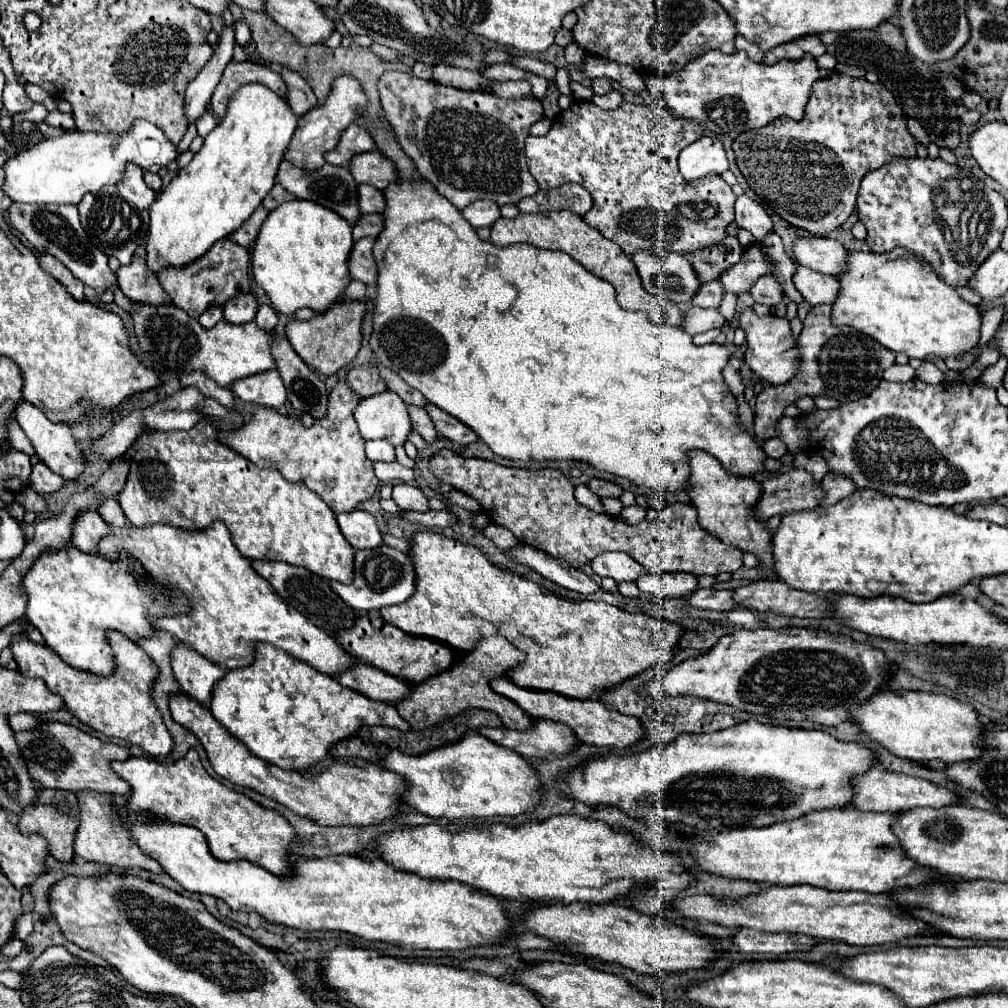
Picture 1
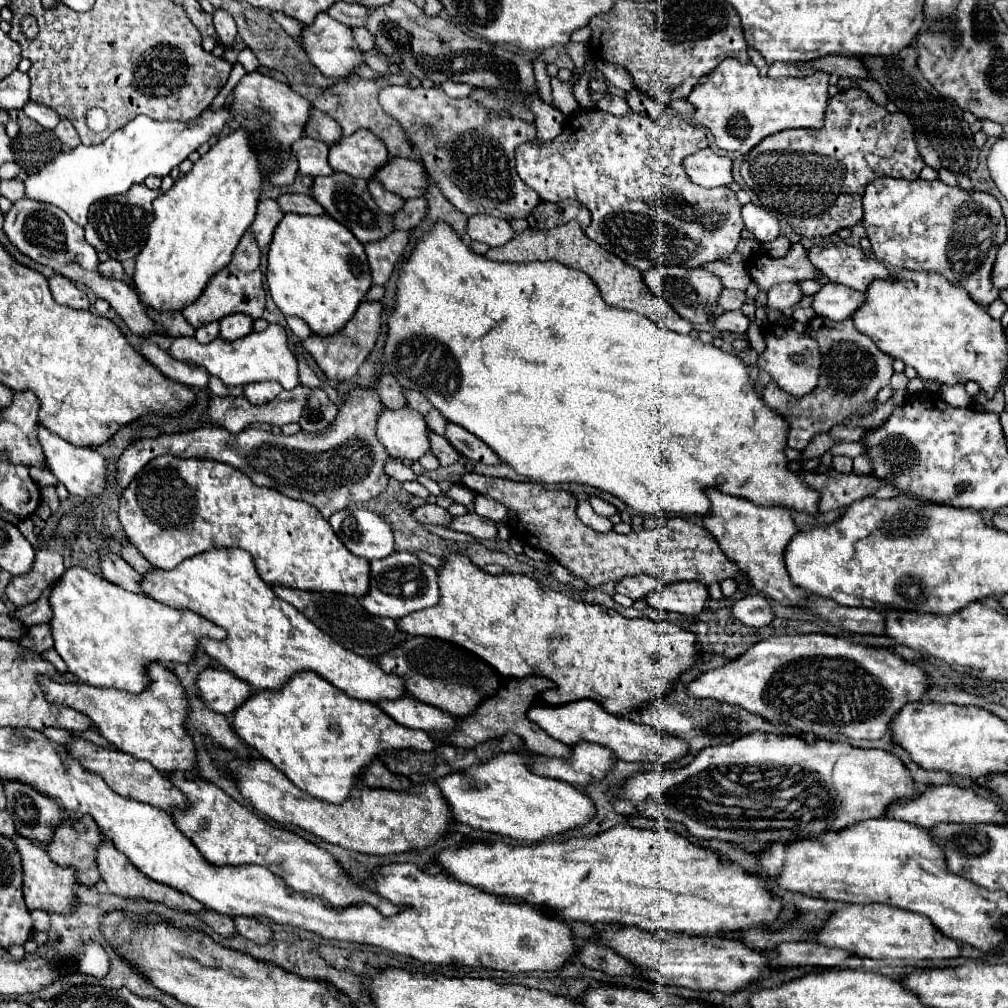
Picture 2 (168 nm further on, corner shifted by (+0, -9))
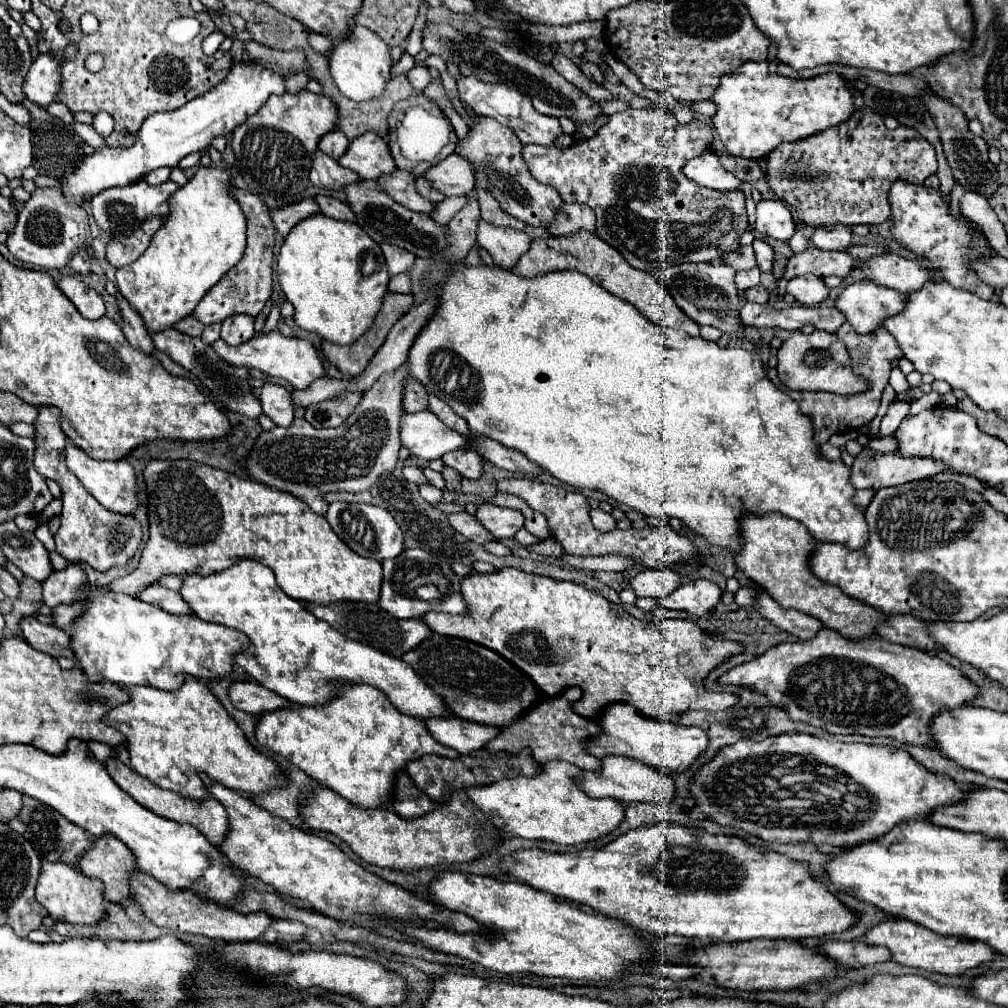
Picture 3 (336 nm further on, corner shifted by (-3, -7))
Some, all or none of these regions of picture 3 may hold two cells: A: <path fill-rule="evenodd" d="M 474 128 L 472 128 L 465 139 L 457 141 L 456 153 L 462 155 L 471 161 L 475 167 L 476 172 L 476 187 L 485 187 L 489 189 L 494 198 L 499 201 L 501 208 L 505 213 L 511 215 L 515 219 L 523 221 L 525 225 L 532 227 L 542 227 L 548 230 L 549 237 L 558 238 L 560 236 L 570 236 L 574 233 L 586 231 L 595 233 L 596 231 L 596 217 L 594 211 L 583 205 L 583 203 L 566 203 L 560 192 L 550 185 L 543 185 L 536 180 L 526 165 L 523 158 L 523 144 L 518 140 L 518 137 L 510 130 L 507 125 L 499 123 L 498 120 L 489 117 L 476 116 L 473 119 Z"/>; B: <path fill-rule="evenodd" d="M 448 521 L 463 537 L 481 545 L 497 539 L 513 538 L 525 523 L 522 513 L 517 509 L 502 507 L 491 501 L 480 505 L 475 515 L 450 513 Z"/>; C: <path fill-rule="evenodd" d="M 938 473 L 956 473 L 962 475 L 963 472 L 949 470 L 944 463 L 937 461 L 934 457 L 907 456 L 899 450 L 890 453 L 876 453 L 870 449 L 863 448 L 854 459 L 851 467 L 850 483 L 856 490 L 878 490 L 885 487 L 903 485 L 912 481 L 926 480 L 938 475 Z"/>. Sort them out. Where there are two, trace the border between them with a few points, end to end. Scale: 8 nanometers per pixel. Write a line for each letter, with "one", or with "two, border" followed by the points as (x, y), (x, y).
A: two, border (565, 202), (557, 211), (548, 229)
B: two, border (475, 514), (485, 526), (497, 538)
C: one

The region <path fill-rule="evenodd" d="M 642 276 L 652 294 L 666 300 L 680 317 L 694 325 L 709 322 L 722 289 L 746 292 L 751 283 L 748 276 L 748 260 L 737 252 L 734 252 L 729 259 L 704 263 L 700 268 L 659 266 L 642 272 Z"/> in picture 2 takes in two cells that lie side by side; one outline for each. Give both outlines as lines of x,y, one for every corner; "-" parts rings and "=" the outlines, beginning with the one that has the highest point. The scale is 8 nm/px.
734,252
729,259
704,263
700,268
716,275
722,287
727,290
746,292
751,283
748,276
748,260
737,252
=
678,266
653,267
642,272
643,281
652,294
657,295
673,308
680,317
694,325
706,324
716,309
719,292
724,289
719,278
703,268

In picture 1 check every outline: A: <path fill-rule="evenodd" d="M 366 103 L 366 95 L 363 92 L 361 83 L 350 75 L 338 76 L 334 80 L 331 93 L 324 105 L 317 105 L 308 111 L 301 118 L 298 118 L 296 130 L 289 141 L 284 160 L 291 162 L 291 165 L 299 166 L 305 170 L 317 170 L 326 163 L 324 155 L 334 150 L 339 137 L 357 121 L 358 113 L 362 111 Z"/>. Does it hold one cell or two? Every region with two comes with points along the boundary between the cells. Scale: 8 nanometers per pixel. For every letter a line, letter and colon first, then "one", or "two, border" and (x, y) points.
A: one

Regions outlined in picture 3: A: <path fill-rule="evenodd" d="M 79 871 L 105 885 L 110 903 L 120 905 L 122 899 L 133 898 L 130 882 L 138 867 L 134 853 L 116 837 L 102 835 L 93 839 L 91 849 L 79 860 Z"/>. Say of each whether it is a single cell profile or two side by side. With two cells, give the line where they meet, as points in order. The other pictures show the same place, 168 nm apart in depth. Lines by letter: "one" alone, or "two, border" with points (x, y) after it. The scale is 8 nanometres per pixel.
A: one

